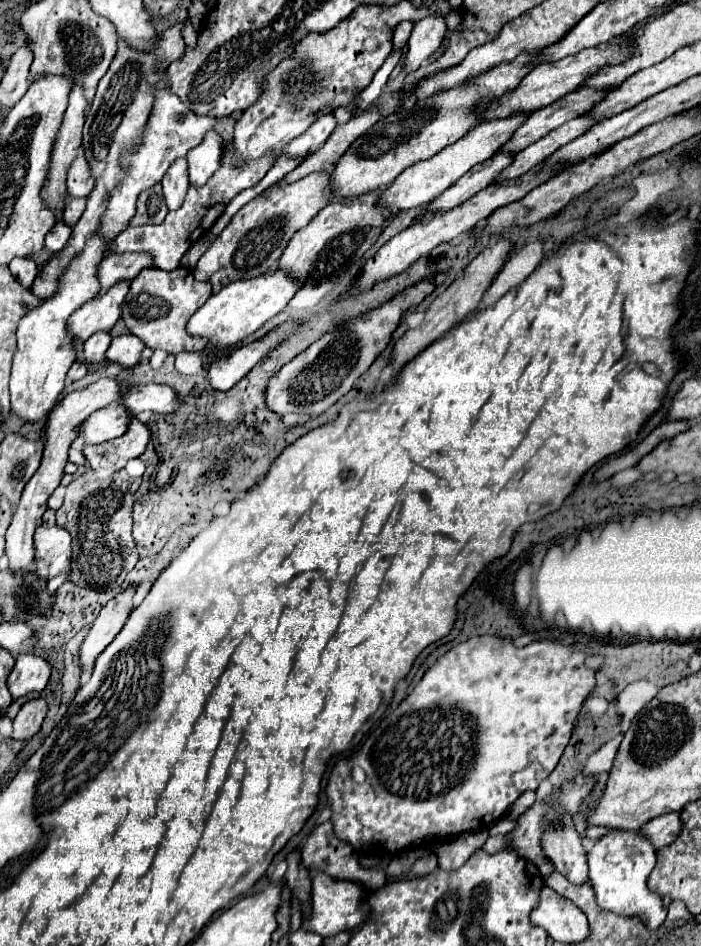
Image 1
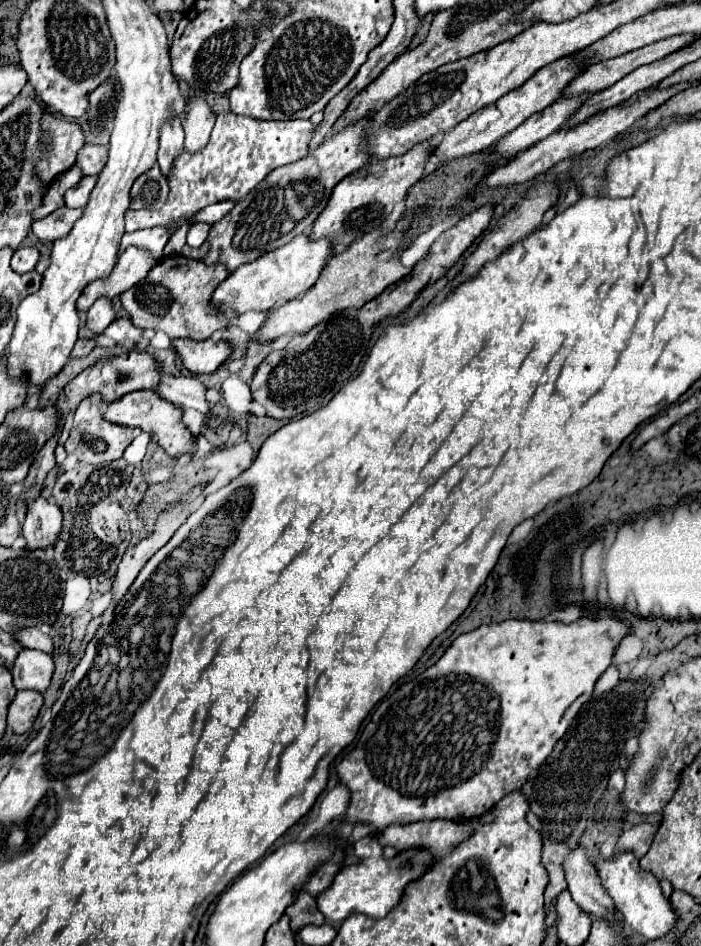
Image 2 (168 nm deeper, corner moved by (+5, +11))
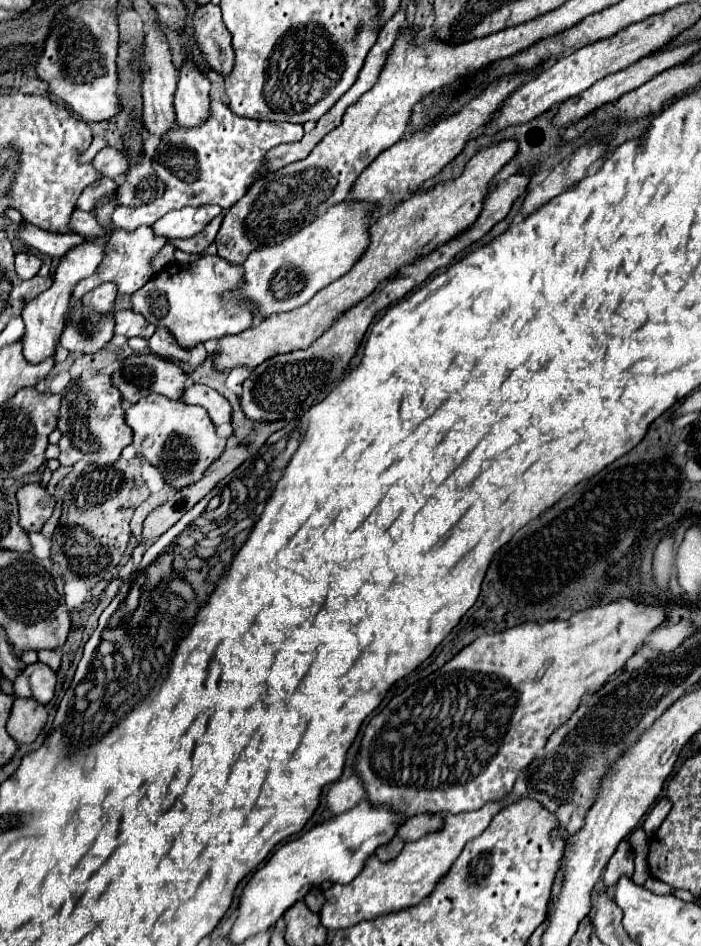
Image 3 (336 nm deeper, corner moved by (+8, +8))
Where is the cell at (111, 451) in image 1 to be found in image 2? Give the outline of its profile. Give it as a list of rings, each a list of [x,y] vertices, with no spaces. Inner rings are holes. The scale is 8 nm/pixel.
[[[93,394],[83,400],[83,404],[77,408],[75,418],[73,418],[73,428],[71,434],[65,442],[65,450],[77,454],[77,458],[81,462],[87,464],[105,464],[111,460],[117,460],[123,456],[125,448],[133,442],[135,436],[141,434],[139,428],[127,428],[127,426],[117,426],[111,424],[107,420],[103,420],[103,412],[105,412],[107,405],[101,401],[99,394]]]

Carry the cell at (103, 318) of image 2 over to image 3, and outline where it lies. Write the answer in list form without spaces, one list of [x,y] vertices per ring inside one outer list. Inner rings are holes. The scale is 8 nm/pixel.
[[[102,283],[100,287],[88,291],[88,295],[82,297],[84,305],[90,305],[94,311],[98,313],[110,313],[114,307],[114,299],[116,299],[116,285],[114,283]]]

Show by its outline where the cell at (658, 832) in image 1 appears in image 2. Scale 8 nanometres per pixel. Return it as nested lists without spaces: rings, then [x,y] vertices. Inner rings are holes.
[[[641,822],[641,824],[635,824],[631,826],[629,830],[625,830],[621,836],[619,836],[619,842],[617,842],[617,848],[615,852],[623,852],[623,850],[631,850],[637,854],[637,858],[645,856],[653,838],[655,838],[655,832],[657,832],[657,826],[659,824],[649,824],[649,822]]]

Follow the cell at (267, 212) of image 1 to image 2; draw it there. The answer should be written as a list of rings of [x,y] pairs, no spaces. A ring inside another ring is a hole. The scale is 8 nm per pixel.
[[[367,120],[357,122],[339,134],[325,138],[323,144],[305,158],[283,168],[275,168],[259,188],[253,188],[221,222],[211,226],[211,236],[205,240],[209,250],[201,260],[205,264],[223,264],[227,272],[233,272],[237,266],[257,260],[265,252],[271,252],[309,230],[317,214],[327,204],[333,186],[367,164],[367,154],[363,152],[365,124]]]

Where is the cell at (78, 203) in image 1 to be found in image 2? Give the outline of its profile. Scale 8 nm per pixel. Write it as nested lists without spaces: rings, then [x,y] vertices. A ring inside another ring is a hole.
[[[83,176],[77,186],[69,188],[65,192],[65,206],[69,206],[69,208],[85,208],[95,182],[97,182],[97,176]]]

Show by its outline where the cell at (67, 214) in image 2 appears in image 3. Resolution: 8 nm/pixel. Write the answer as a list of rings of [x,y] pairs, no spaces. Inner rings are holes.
[[[76,209],[76,211],[72,213],[70,225],[72,225],[74,233],[80,233],[80,235],[84,235],[84,237],[98,237],[98,235],[104,237],[104,235],[108,233],[108,229],[104,229],[104,227],[98,223],[98,219],[96,219],[94,213],[86,213],[86,211],[80,211],[80,209]]]

